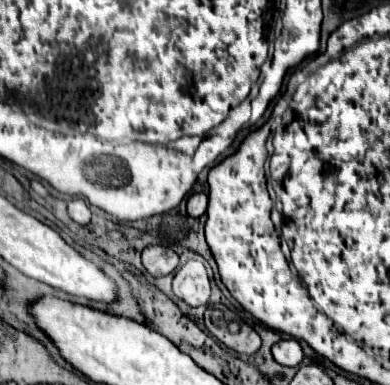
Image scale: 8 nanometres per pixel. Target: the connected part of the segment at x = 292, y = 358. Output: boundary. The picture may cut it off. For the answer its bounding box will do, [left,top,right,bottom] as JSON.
[273,338,305,366]

